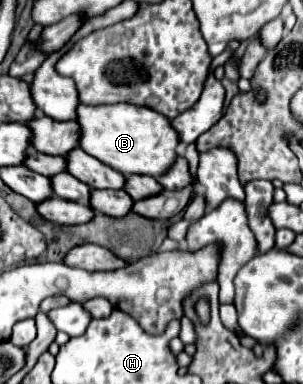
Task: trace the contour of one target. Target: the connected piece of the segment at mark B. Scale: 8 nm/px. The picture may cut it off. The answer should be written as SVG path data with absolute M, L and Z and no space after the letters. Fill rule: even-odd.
M79 104L77 108L79 118L77 122L83 128L81 148L95 156L97 160L105 162L107 166L119 170L125 176L145 174L153 178L161 178L177 160L177 146L179 134L171 126L171 122L157 114L147 106L135 104L111 104L111 106L85 106Z

